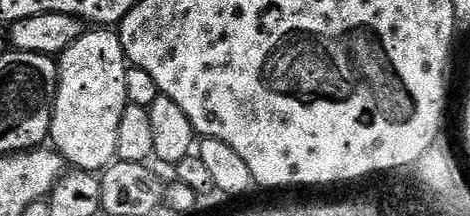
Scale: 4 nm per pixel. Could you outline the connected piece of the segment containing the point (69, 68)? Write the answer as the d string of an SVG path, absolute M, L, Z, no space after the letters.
M111 29L88 30L69 49L58 56L59 87L51 109L51 133L49 143L63 156L72 168L80 171L102 172L117 159L117 129L121 126L121 113L129 105L125 93L125 73L128 69L127 54L118 34Z

